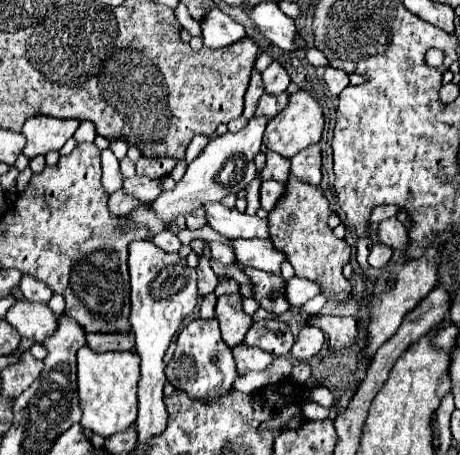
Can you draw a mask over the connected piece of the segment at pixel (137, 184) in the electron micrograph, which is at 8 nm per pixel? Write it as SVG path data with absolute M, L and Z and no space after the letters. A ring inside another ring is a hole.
M133 176L133 178L125 178L123 190L139 200L153 202L163 188L161 188L161 180L153 180L153 178L149 180L147 176Z

